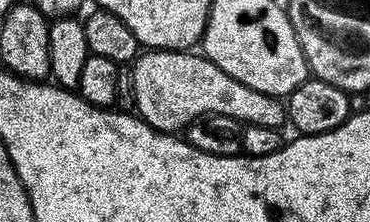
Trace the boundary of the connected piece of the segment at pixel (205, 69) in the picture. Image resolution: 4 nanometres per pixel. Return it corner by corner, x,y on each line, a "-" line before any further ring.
143,51
135,58
130,69
131,93
135,96
136,105
134,108
138,116
161,133
178,134
198,117
206,117
209,113
231,117
243,125
273,127
278,130
282,130
287,121
287,111
280,98
265,95
265,91
253,91
253,87
245,87
245,83
237,83
233,75
225,75
221,67
195,51

